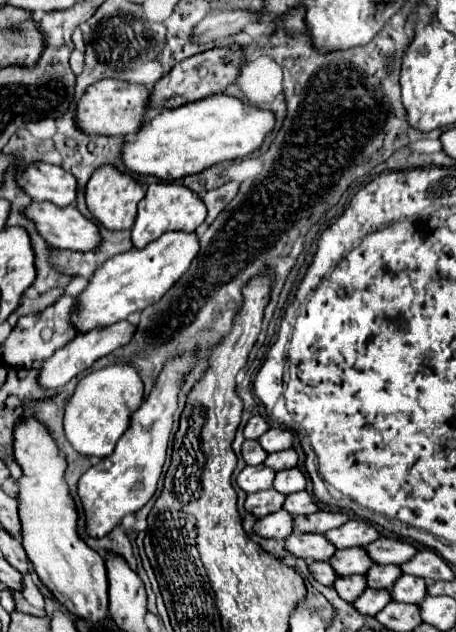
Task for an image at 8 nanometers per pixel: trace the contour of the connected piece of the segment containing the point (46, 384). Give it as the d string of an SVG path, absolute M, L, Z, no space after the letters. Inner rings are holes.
M120 321L112 327L104 327L104 329L92 329L92 333L78 333L70 343L66 343L64 347L60 347L52 357L48 357L42 367L40 367L40 375L38 375L38 385L44 389L56 389L56 387L64 387L72 377L76 377L80 371L92 367L92 363L108 353L112 353L114 349L118 349L120 345L128 343L128 337L132 337L132 329L134 325L130 325L128 321Z

